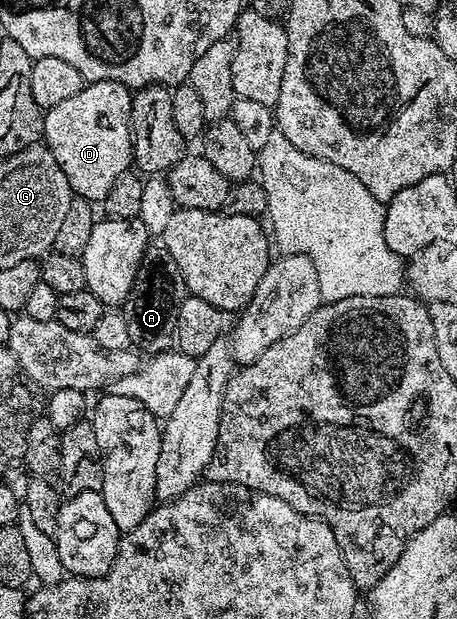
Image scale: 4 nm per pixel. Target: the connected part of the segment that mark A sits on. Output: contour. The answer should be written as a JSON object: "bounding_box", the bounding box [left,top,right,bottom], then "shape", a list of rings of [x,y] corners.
{"bounding_box":[123,244,185,355],"shape":[[[150,244],[135,275],[131,295],[123,306],[133,345],[142,354],[156,355],[174,348],[177,336],[177,309],[185,296],[185,280],[179,271],[179,263],[171,259],[171,251],[167,251],[160,244]]]}

